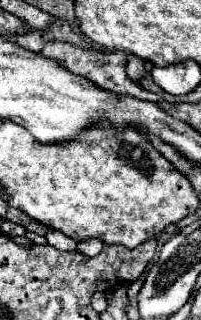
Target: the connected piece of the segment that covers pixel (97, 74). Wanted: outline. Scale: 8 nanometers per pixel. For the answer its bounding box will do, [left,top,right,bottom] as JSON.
[43,42,155,100]

